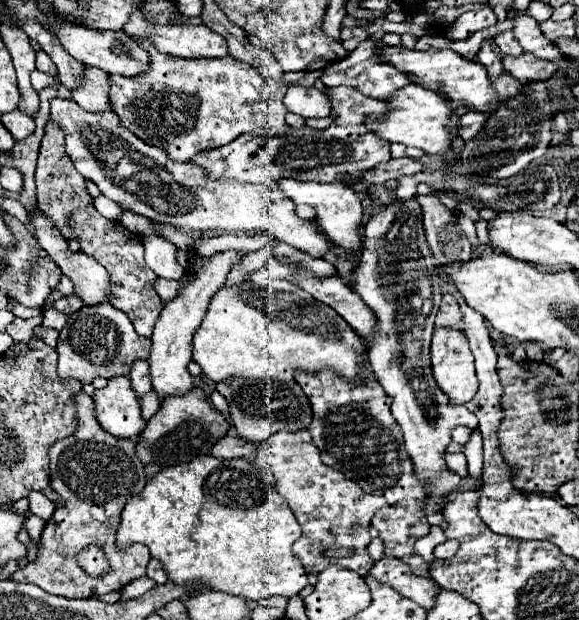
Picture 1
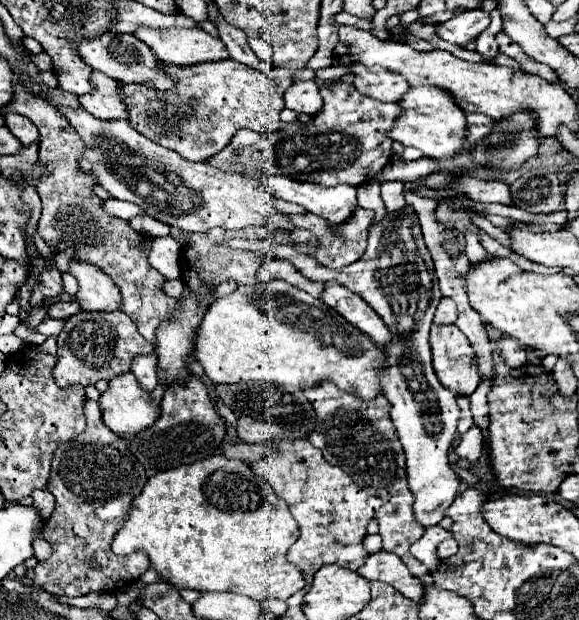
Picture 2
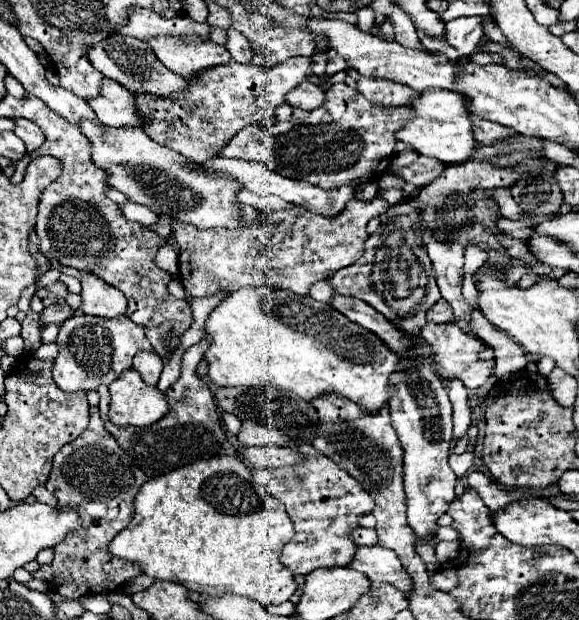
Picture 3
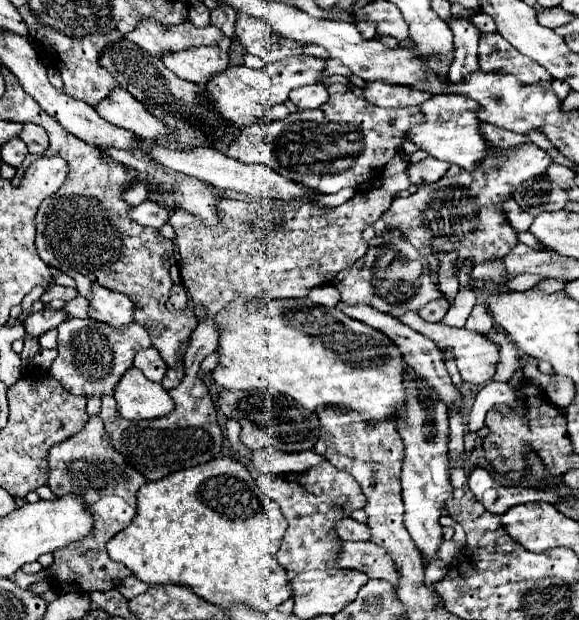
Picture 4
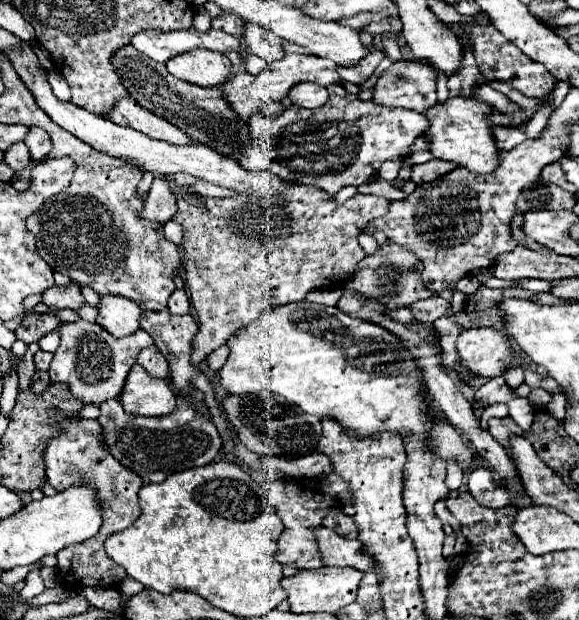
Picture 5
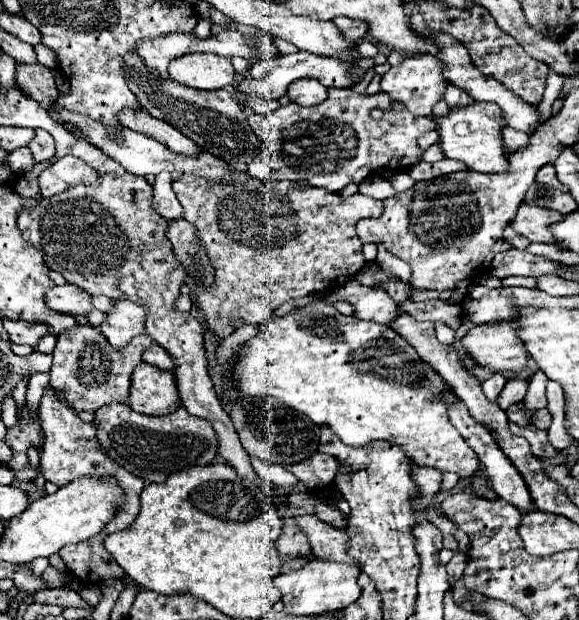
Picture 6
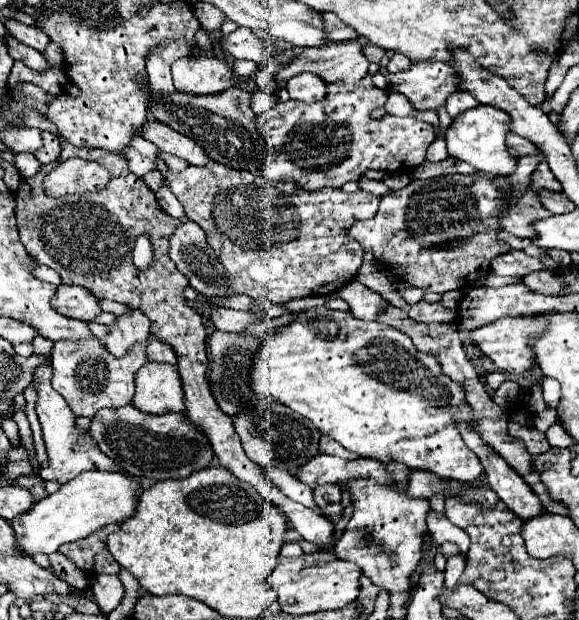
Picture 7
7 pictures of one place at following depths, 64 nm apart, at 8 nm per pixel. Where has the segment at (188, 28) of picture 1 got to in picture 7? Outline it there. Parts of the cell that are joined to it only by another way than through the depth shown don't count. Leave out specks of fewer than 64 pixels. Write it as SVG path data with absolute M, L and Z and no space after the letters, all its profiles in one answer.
M202 54L200 60L188 60L188 58L178 60L178 64L172 66L172 78L174 78L174 86L178 92L186 92L194 96L218 94L232 86L232 70L226 64L226 60L216 58L216 56L206 56L206 54Z

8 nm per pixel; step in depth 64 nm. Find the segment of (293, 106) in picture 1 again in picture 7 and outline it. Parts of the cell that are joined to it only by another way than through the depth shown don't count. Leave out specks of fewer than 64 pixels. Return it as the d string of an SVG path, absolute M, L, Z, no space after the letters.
M302 72L302 74L292 76L286 82L286 88L290 92L290 98L296 98L302 102L316 102L316 100L322 100L326 96L328 84L316 74Z

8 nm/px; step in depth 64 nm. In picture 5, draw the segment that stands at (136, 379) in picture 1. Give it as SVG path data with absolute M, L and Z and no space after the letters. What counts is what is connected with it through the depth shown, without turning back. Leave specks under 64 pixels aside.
M148 346L140 352L138 364L144 366L152 376L156 378L168 378L168 360L162 356L162 352L156 346Z

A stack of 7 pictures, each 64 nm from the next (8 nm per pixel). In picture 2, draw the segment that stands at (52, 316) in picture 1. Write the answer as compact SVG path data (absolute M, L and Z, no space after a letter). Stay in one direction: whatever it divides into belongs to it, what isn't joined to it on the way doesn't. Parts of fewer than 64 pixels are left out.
M46 318L46 320L38 326L38 332L44 334L46 338L50 338L50 336L58 336L60 330L62 330L62 326L64 326L64 322L60 322L60 320L52 320L52 318Z

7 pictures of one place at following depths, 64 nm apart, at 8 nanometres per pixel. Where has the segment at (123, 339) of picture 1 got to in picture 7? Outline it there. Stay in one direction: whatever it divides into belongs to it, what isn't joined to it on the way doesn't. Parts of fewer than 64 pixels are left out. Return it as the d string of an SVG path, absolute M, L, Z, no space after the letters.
M98 338L90 340L88 344L60 340L54 344L50 354L54 372L52 386L58 394L62 394L76 416L92 418L100 408L120 408L124 404L130 404L134 398L134 376L148 362L146 346L148 344L136 344L128 356L114 358Z

